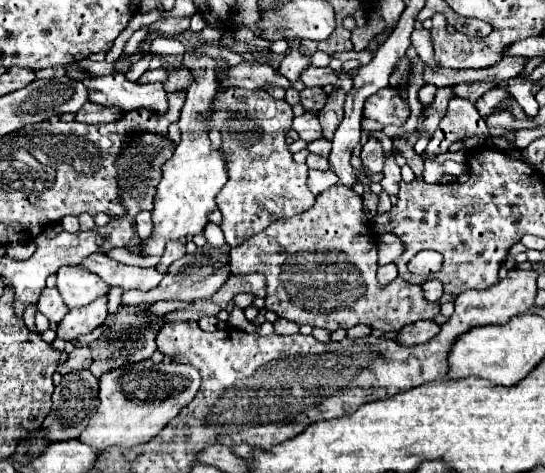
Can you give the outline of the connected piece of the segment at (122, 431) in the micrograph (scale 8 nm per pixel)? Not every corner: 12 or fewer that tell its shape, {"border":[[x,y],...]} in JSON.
{"border":[[126,364],[100,380],[78,440],[154,438],[200,390],[190,364]]}

